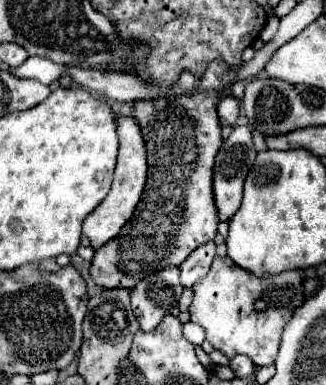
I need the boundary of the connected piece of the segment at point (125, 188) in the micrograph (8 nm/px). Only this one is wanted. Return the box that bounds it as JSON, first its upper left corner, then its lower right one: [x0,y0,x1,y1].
[82,116,146,250]

